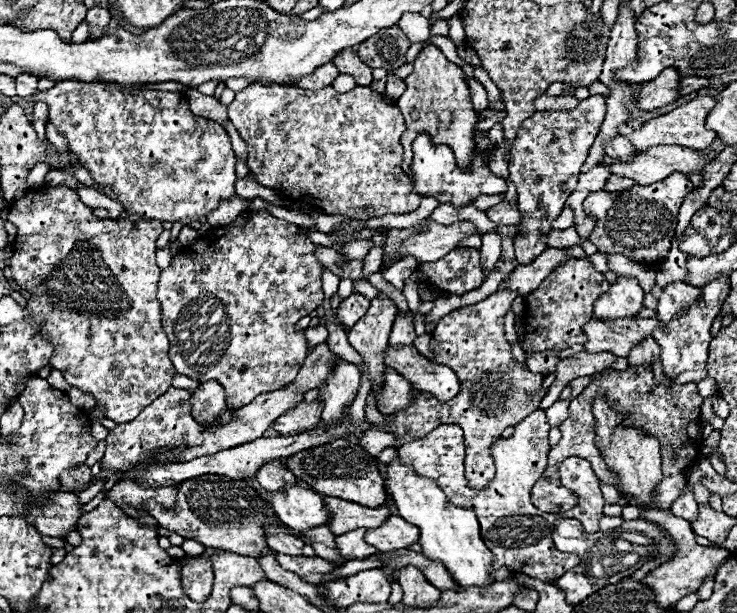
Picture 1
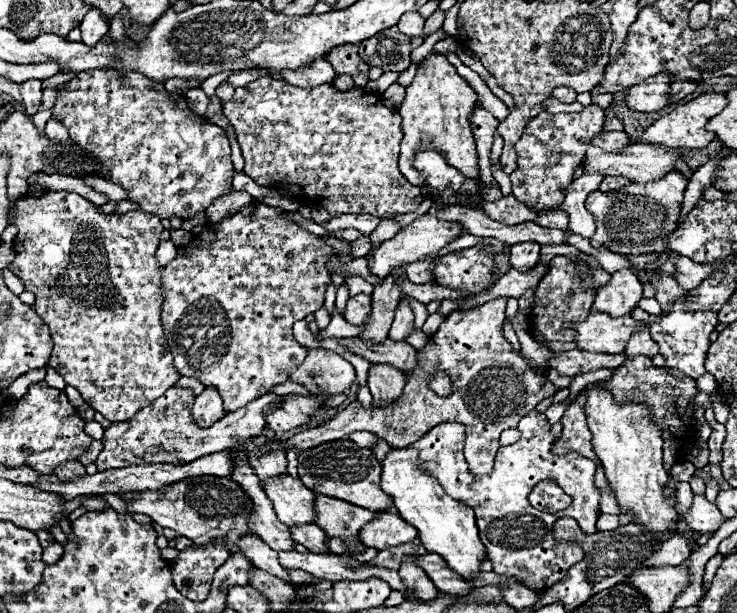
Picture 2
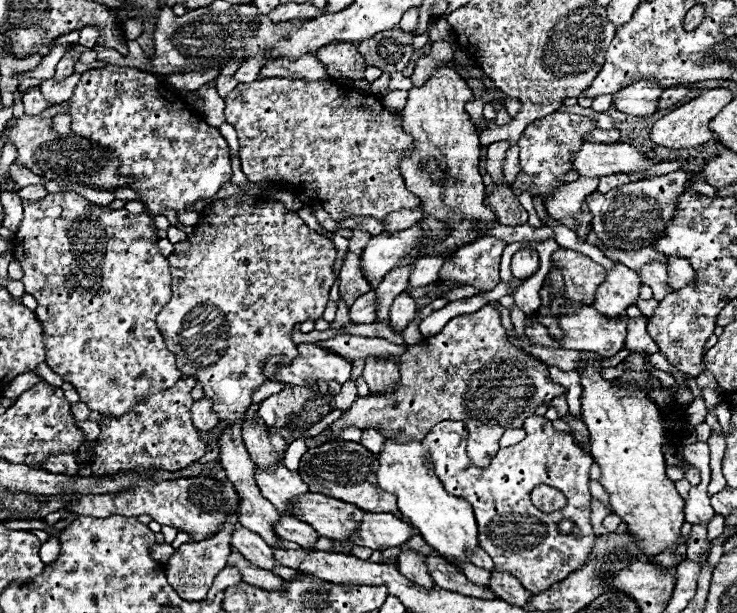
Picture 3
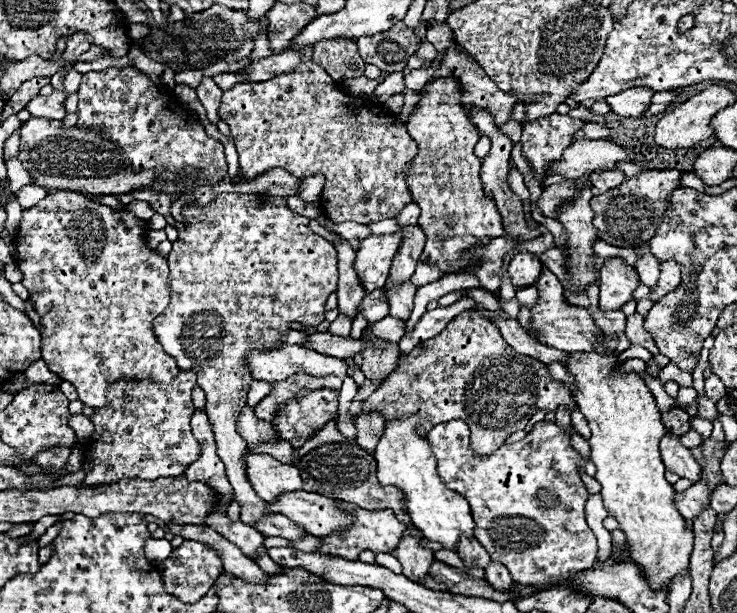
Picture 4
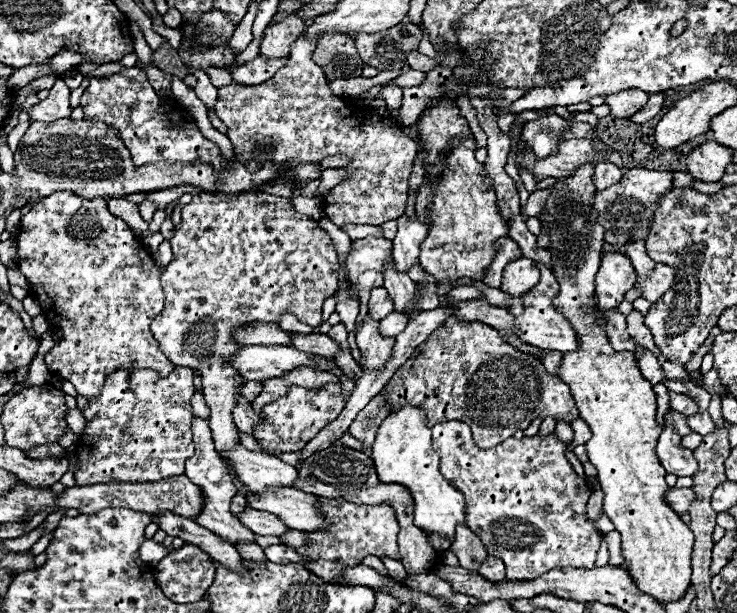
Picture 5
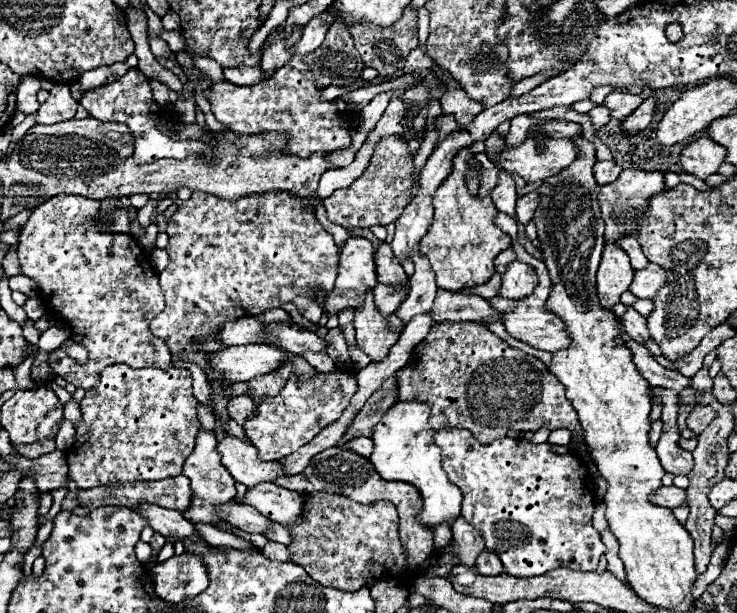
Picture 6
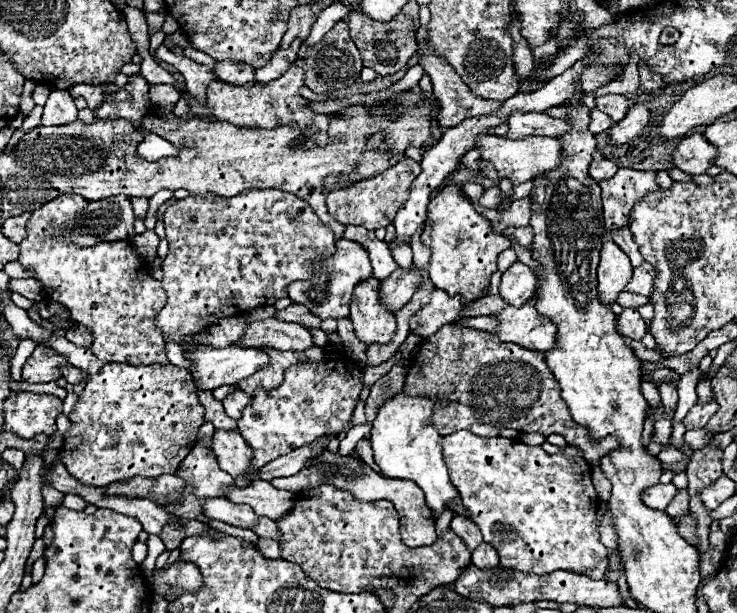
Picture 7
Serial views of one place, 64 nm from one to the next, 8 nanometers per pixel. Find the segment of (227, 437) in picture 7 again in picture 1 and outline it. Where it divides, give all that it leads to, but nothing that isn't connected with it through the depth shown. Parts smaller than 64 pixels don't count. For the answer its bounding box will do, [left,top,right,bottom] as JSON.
[272,486,330,530]

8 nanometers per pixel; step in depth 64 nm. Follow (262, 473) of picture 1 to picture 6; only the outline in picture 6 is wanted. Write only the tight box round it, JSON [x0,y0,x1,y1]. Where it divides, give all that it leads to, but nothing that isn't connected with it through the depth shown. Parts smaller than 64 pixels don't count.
[228,396,254,424]

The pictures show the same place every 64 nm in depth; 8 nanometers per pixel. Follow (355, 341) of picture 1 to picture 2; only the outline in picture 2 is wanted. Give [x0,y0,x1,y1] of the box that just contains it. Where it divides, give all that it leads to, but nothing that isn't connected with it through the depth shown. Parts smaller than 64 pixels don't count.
[356,276,402,340]

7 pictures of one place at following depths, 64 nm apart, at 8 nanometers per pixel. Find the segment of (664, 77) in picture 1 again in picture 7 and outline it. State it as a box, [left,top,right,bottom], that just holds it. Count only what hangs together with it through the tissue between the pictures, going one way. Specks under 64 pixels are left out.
[596,94,632,122]

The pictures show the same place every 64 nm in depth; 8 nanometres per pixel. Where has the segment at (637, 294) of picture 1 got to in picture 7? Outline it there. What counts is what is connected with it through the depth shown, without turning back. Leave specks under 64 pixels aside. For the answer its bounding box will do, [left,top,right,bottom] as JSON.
[598,242,632,306]

